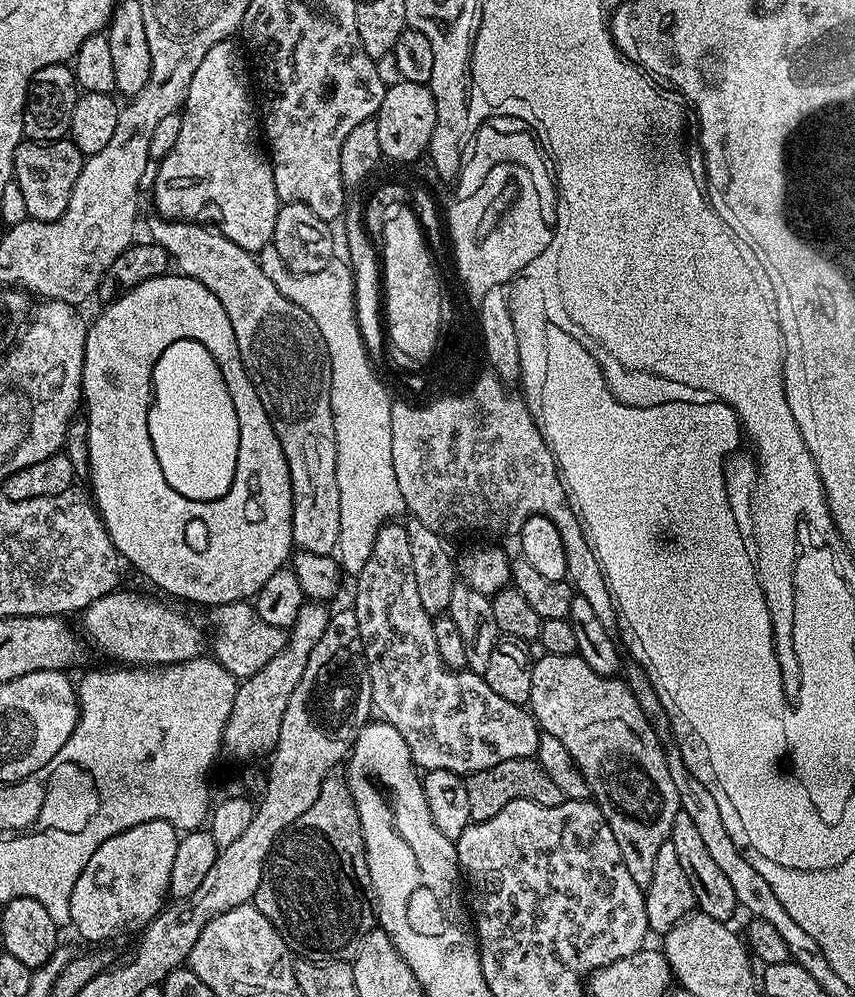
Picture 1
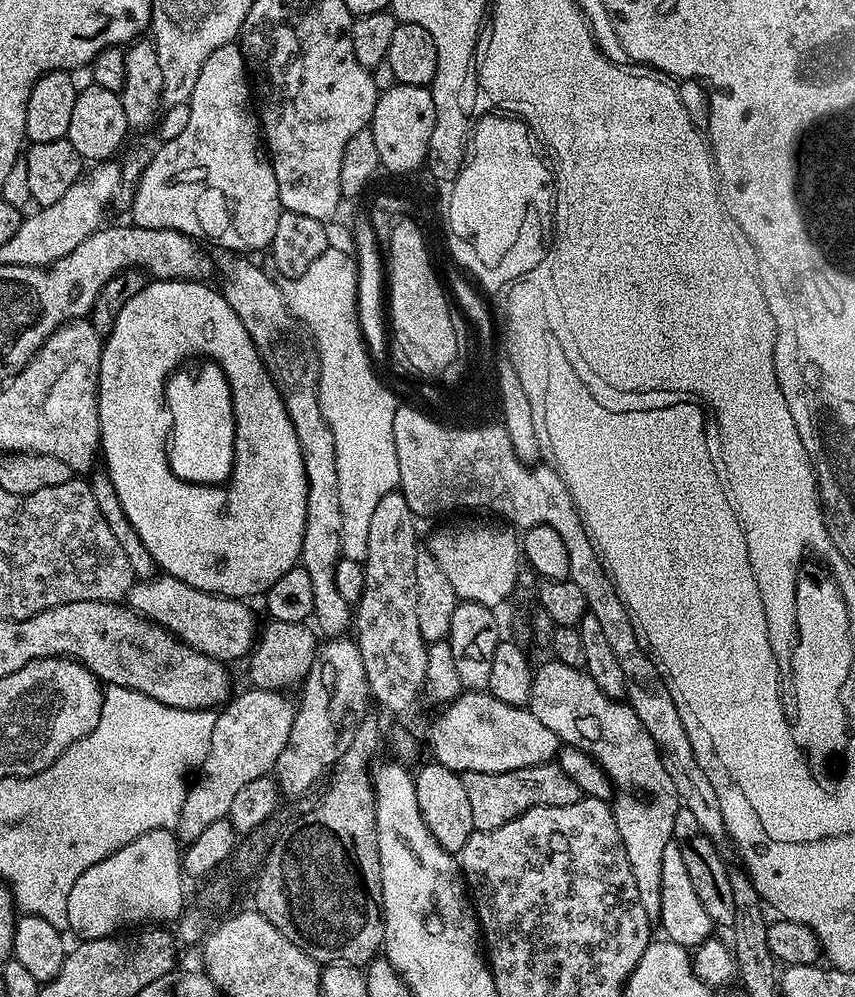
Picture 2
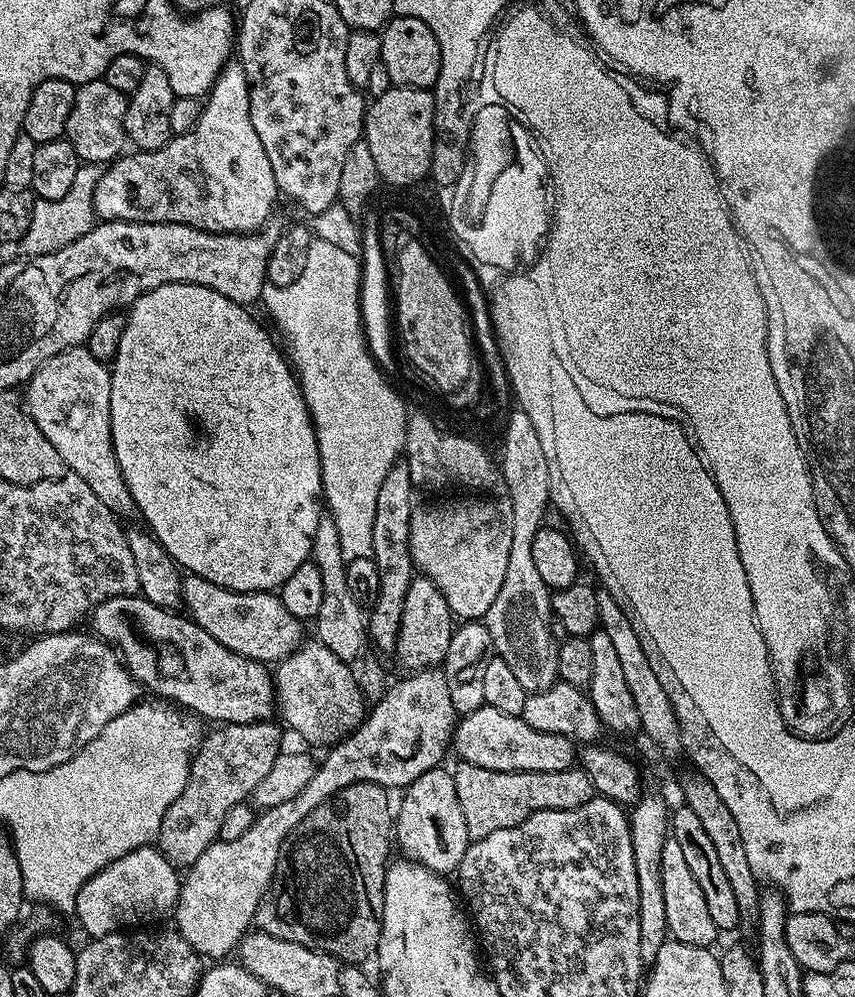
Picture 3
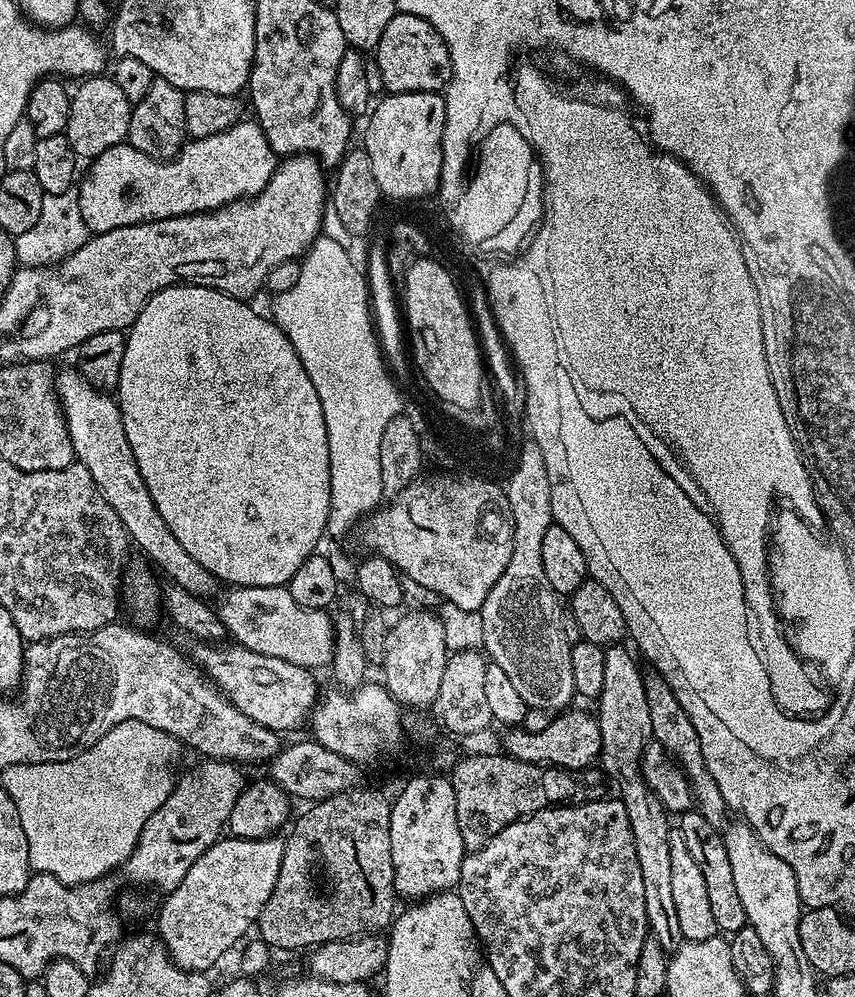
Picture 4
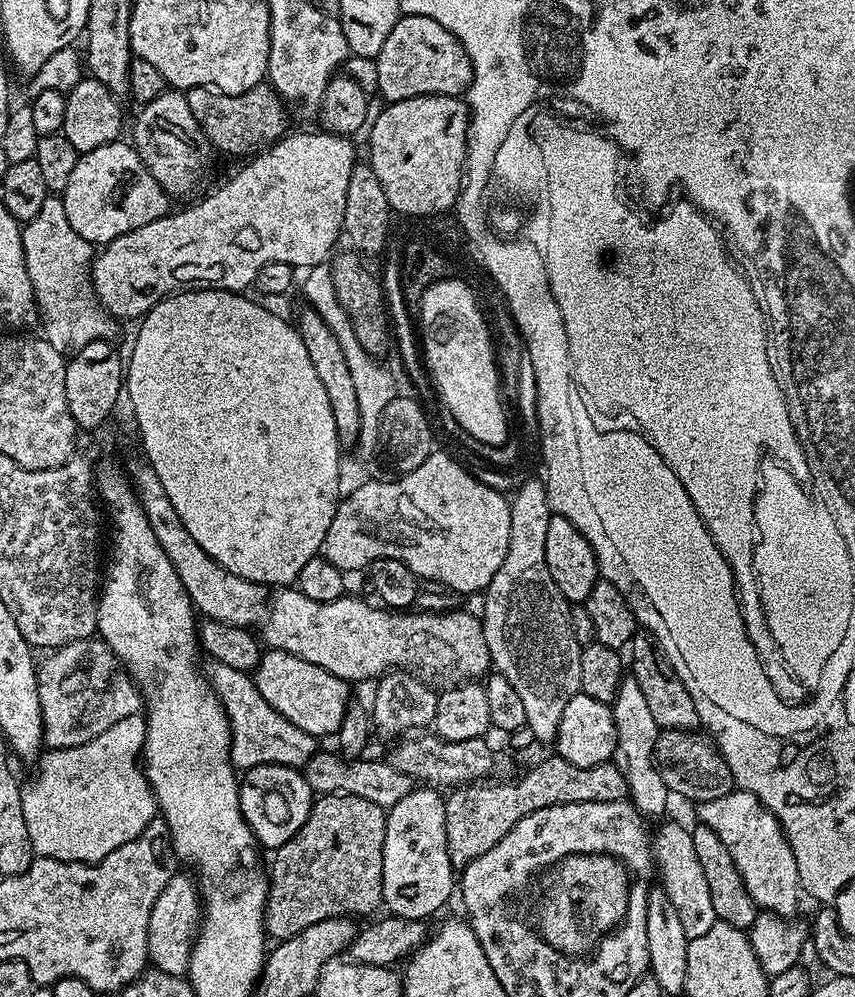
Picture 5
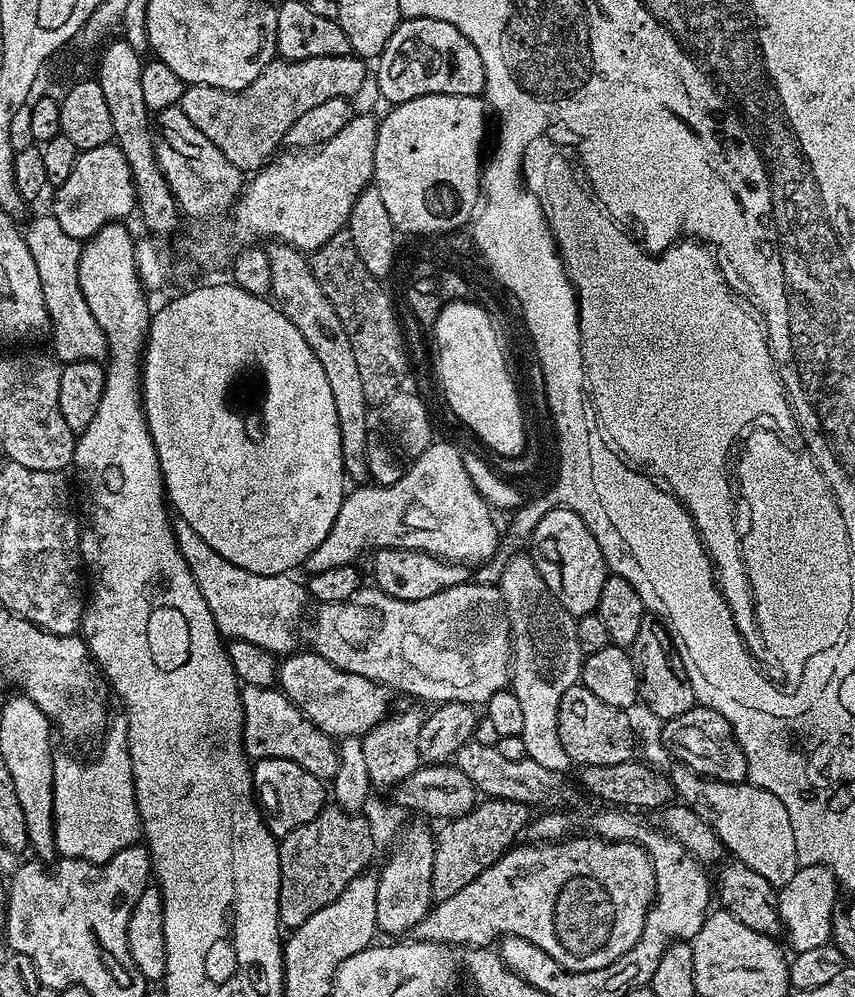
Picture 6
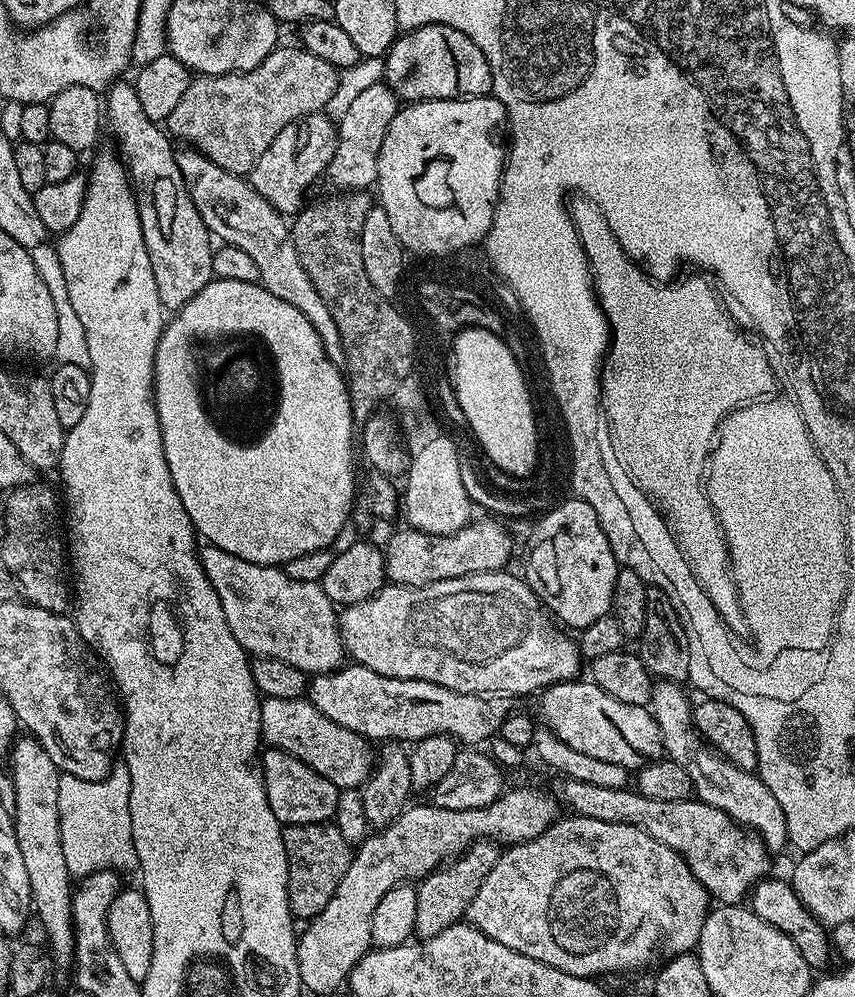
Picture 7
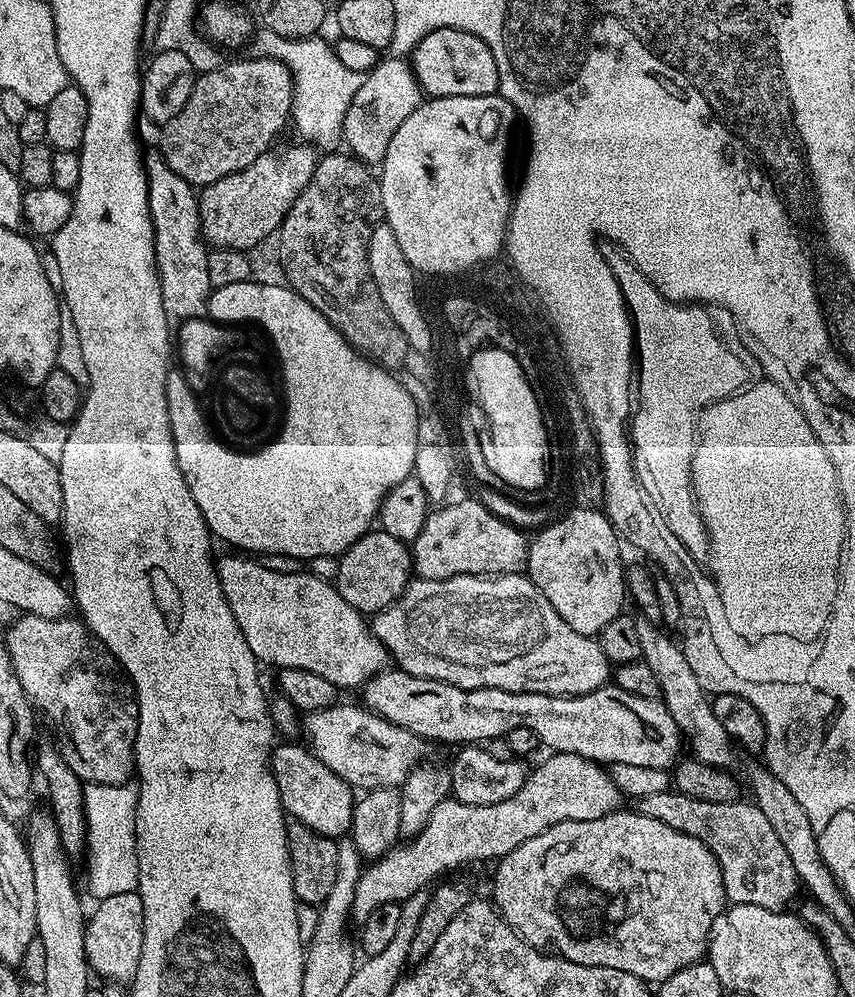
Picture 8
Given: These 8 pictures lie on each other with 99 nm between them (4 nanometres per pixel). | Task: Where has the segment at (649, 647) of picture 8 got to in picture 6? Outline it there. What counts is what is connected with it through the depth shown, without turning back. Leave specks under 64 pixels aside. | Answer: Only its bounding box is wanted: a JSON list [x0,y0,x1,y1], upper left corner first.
[671,762,798,890]

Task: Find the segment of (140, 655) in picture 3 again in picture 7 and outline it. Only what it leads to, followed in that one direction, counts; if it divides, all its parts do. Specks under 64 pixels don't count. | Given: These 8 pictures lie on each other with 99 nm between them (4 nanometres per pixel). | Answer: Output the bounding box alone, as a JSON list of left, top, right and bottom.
[306,662,514,746]

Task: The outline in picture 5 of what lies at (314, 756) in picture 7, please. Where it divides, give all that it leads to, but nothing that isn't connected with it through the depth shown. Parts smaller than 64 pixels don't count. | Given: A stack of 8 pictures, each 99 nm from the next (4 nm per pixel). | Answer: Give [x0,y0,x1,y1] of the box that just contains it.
[202,659,318,770]

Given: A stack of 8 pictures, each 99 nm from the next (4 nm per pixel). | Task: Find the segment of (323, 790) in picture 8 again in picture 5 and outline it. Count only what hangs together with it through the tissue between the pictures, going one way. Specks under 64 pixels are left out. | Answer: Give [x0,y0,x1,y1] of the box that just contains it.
[239,764,314,850]

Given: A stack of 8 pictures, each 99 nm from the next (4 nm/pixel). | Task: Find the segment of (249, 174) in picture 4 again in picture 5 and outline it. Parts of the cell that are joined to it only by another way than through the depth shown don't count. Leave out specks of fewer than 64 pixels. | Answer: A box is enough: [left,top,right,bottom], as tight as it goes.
[62,139,170,246]

